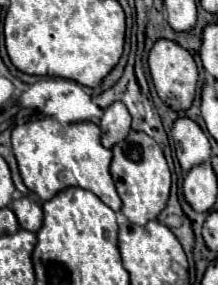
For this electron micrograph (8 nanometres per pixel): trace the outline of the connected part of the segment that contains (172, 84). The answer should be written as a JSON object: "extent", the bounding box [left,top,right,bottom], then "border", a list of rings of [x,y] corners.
{"extent":[149,39,197,111],"border":[[[159,39],[149,51],[149,71],[157,83],[157,95],[175,111],[185,111],[197,89],[197,63],[175,41]]]}

